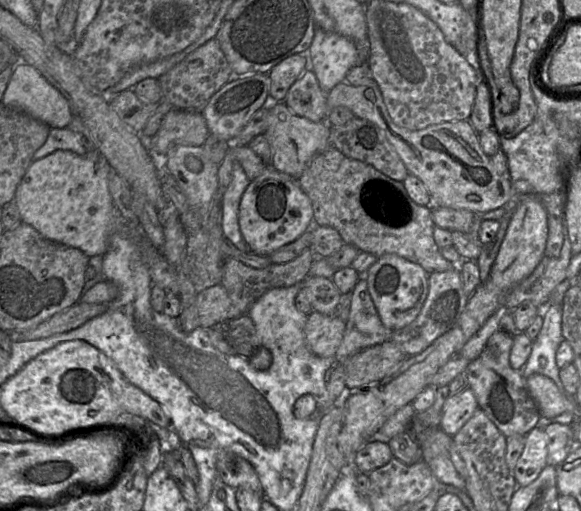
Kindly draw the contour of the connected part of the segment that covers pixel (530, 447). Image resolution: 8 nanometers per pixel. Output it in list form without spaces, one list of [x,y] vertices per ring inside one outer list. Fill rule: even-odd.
[[[536,426],[526,435],[524,450],[513,471],[519,486],[528,486],[547,465],[548,437],[544,428]]]

